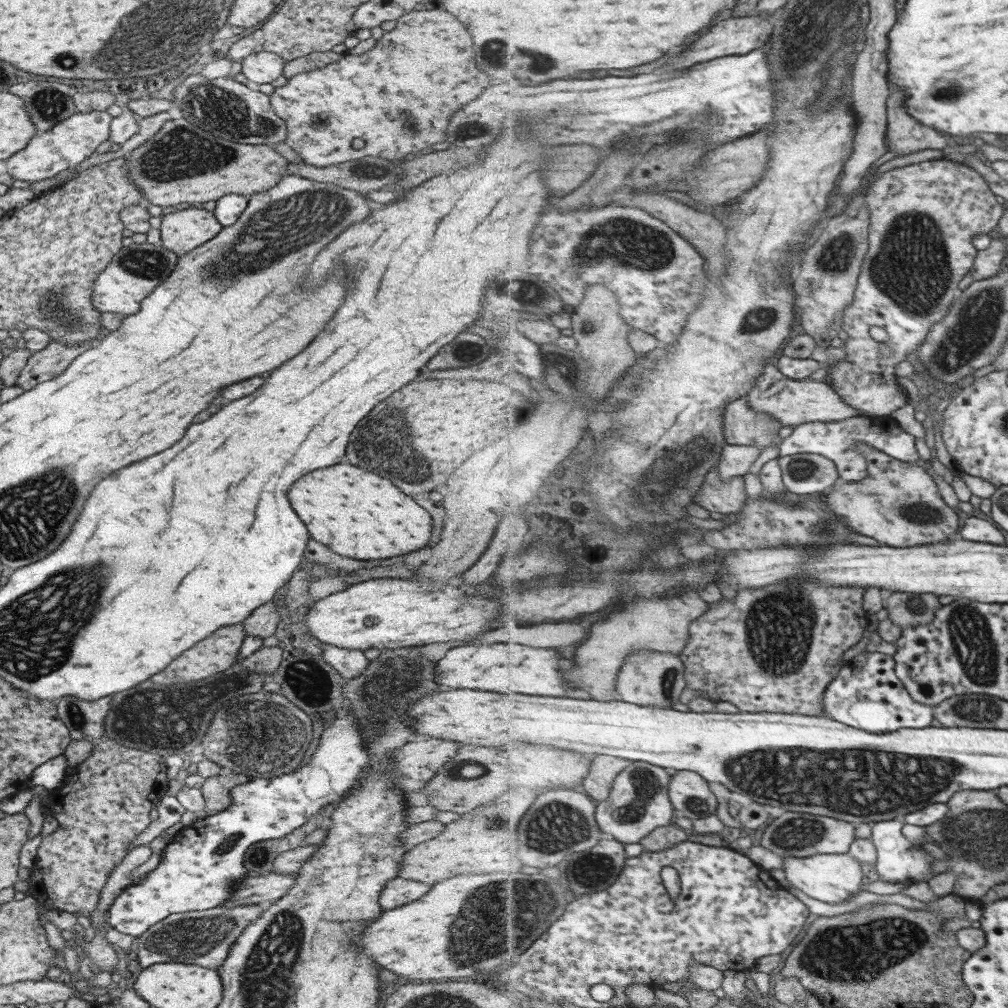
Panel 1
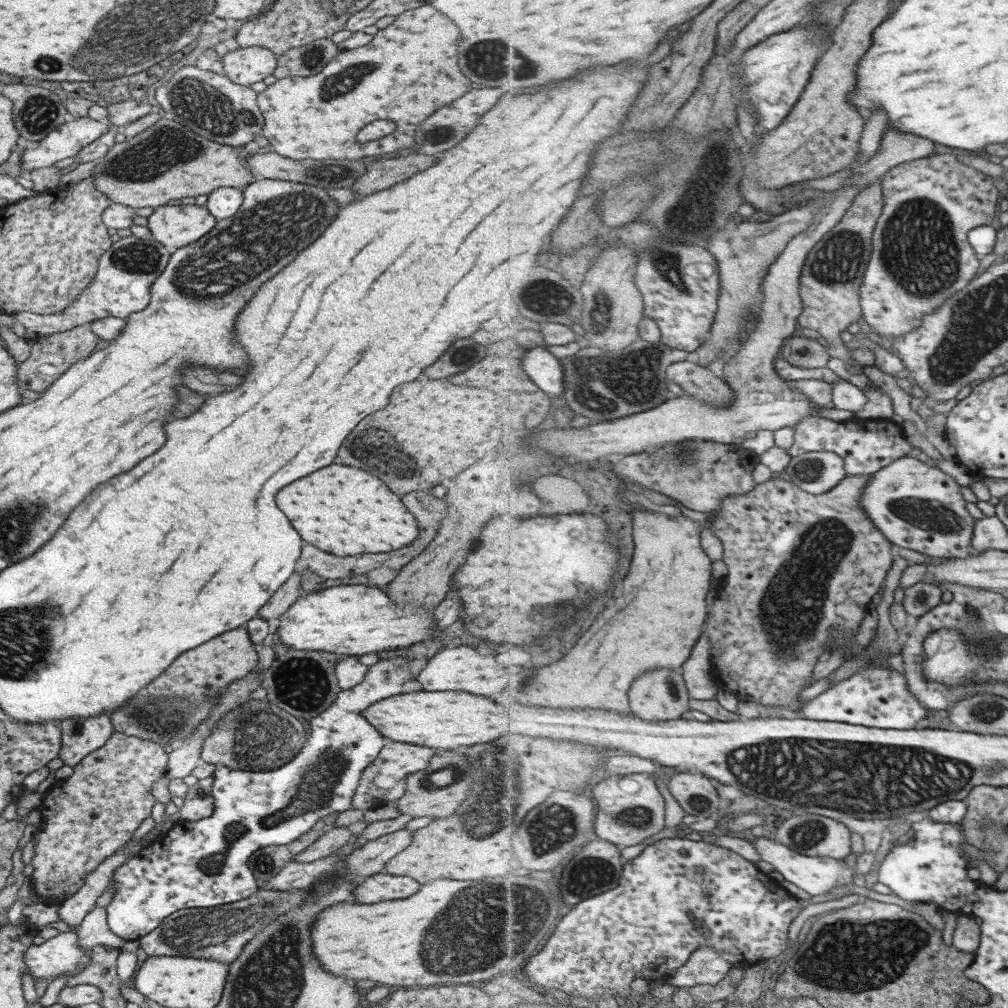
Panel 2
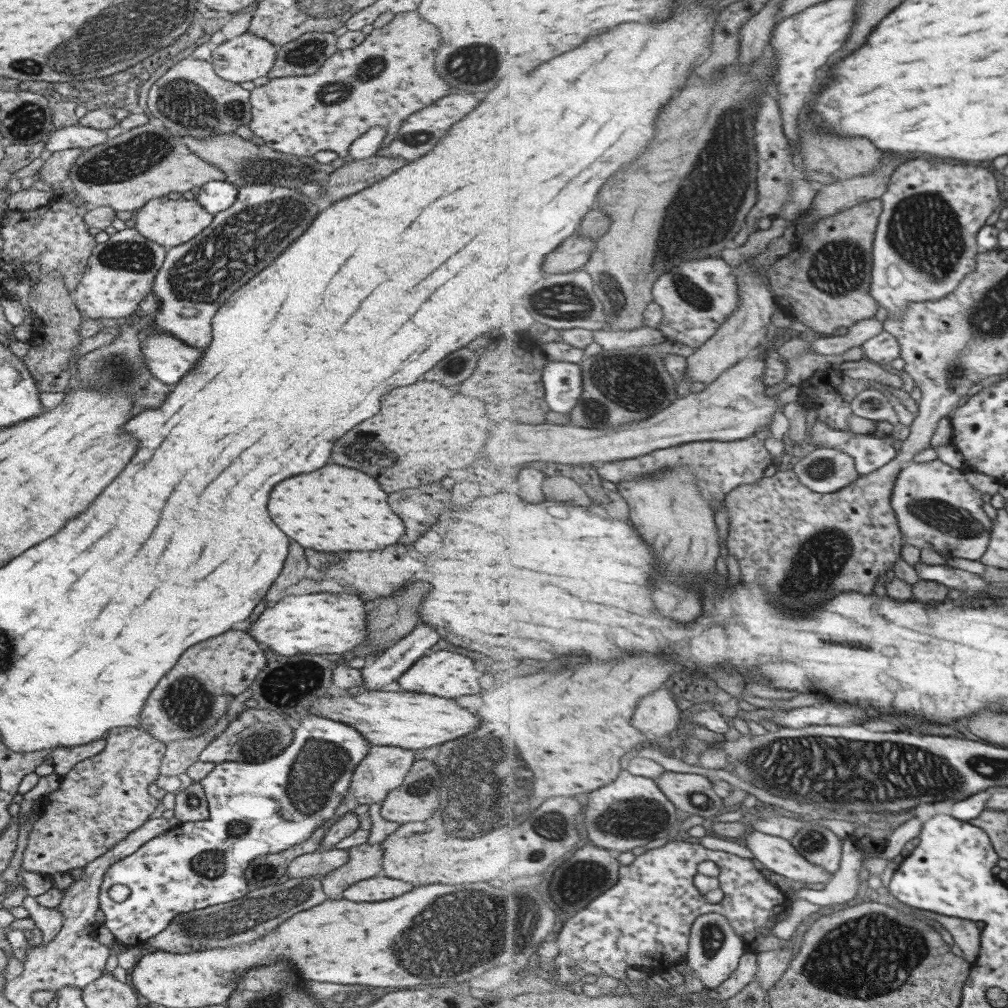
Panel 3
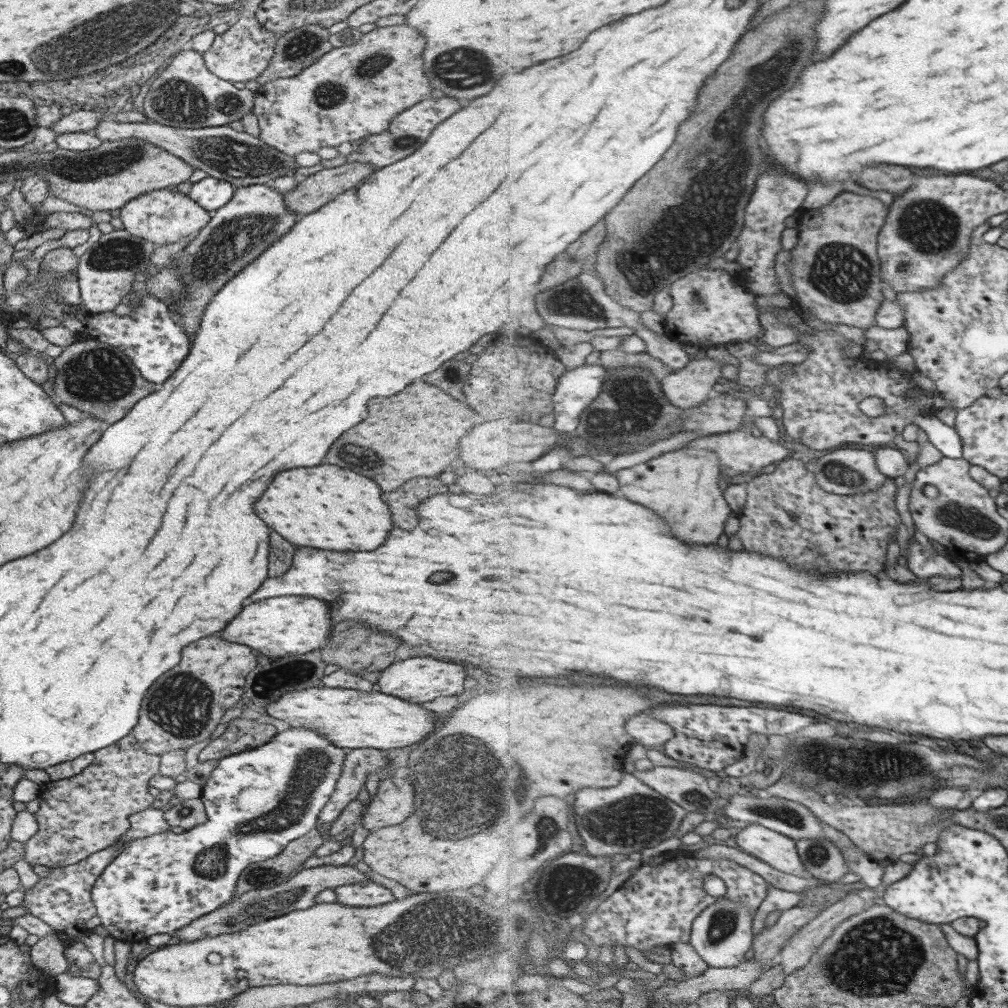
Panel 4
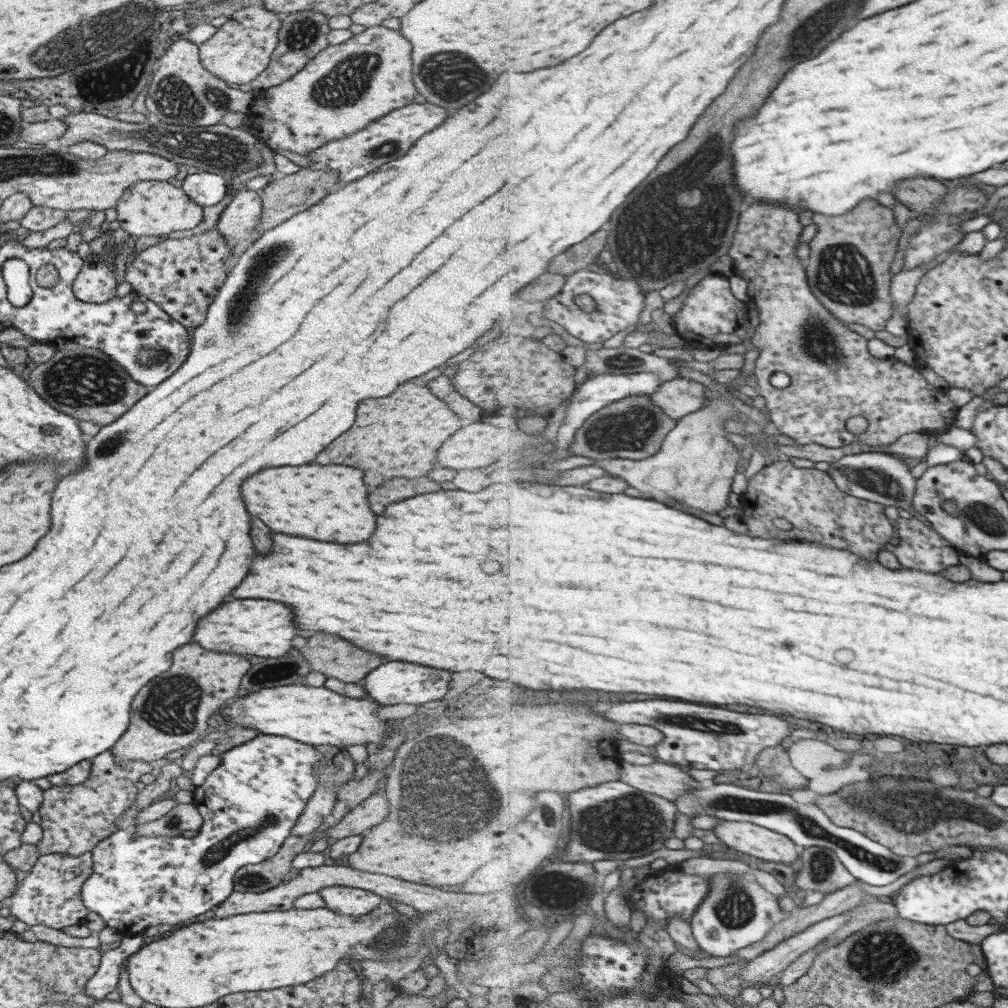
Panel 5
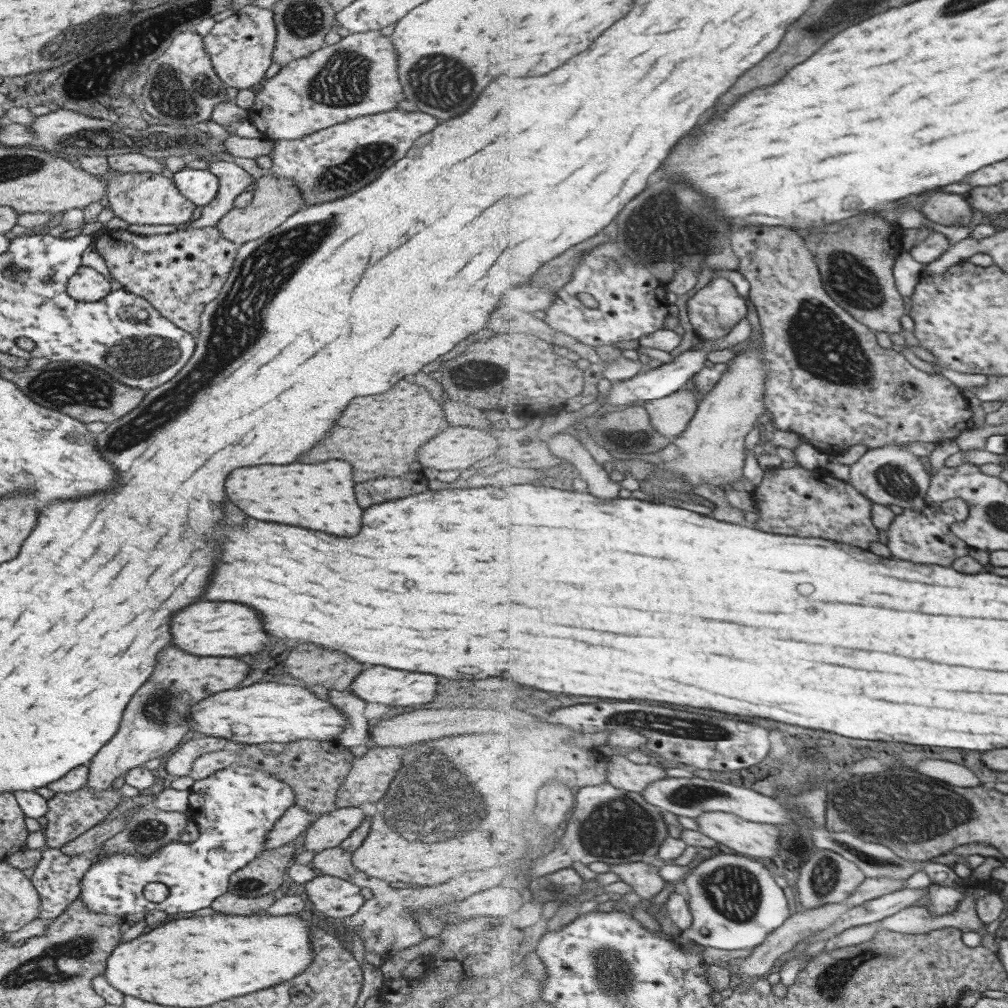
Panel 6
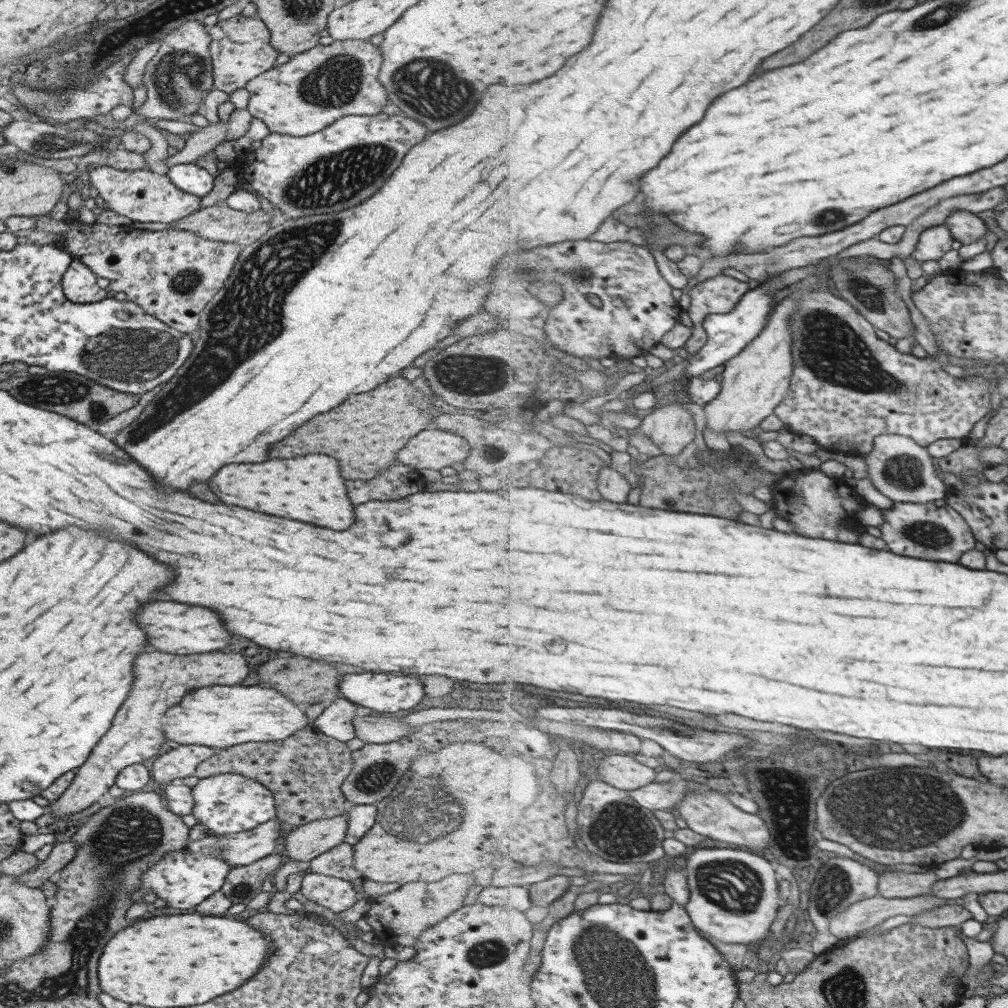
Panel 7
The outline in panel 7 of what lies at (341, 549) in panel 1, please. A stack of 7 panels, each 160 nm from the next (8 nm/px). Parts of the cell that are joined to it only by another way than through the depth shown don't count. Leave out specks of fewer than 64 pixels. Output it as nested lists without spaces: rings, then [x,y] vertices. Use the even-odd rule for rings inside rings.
[[[326,454],[266,460],[260,464],[230,464],[218,470],[208,484],[222,502],[244,506],[248,510],[310,522],[332,530],[346,530],[354,522],[354,506],[346,494],[338,462]]]

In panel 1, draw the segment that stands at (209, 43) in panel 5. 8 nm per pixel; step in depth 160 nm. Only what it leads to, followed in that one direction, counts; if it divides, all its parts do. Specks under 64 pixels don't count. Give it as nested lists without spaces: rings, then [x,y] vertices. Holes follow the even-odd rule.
[[[262,51],[245,56],[242,60],[242,74],[256,84],[268,84],[284,74],[286,61],[278,54]]]

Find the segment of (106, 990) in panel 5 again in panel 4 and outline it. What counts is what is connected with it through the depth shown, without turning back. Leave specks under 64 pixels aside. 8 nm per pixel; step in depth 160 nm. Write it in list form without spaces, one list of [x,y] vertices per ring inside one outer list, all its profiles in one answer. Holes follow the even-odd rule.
[[[68,973],[54,975],[52,984],[55,986],[52,994],[70,1006],[85,1006],[92,995],[99,991],[97,979],[76,977]]]

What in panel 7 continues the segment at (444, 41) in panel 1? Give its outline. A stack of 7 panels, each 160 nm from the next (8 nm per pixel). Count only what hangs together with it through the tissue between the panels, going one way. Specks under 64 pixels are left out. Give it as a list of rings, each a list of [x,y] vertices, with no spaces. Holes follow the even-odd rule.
[[[334,40],[327,46],[318,44],[310,50],[292,56],[286,64],[277,65],[247,82],[245,89],[250,93],[247,109],[266,124],[270,133],[290,136],[314,134],[340,117],[378,114],[388,104],[386,90],[377,79],[378,70],[381,69],[380,64],[382,64],[382,54],[379,46],[372,45],[369,40]]]

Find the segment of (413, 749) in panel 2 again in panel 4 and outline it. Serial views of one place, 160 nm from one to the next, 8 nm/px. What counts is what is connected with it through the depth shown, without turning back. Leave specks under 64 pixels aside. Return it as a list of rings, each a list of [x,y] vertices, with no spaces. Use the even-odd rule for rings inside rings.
[[[355,748],[347,750],[334,792],[318,815],[318,828],[326,822],[334,822],[343,808],[356,800],[358,792],[365,785],[368,774],[381,775],[380,769],[388,764],[385,754],[375,748]]]

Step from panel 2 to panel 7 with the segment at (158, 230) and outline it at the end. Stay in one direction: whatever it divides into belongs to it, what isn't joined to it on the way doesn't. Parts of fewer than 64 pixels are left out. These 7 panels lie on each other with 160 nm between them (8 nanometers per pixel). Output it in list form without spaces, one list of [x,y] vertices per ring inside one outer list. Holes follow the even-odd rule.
[[[98,165],[89,170],[91,184],[98,189],[108,210],[127,216],[135,222],[173,223],[200,209],[199,196],[180,190],[167,175],[148,169],[118,170],[108,165]]]

